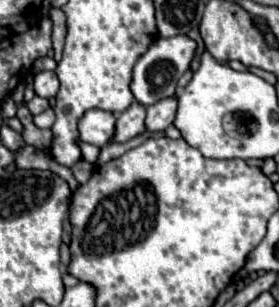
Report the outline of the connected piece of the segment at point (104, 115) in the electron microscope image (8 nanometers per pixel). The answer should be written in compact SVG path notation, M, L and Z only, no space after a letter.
M88 110L78 124L80 138L82 138L82 142L102 148L112 140L114 128L116 128L114 124L116 124L116 116L112 112Z

